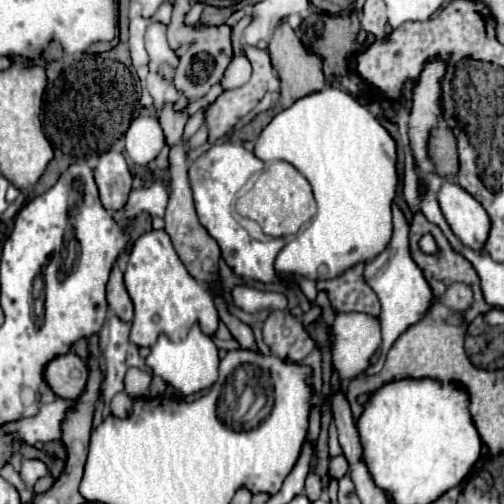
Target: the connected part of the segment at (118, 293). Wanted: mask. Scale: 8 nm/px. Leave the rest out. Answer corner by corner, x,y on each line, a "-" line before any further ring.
114,264
112,272
110,272
110,280
108,280
108,288
106,288
106,298
108,298
108,308
120,318
120,320
132,320
134,314
134,306
132,300
124,288
124,280
122,280
122,272
118,268
118,264

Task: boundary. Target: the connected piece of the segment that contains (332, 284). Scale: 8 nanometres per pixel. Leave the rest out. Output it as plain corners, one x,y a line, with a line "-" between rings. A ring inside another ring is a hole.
356,264
338,278
318,282
318,290
326,292
336,312
366,312
372,316
380,314
380,302
362,278
364,264

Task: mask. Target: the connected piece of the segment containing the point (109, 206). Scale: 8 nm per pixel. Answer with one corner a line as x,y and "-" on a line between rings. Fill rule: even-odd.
114,150
102,154
98,166
94,168
94,178
100,190
102,206
110,212
122,210
132,190
132,176
126,158

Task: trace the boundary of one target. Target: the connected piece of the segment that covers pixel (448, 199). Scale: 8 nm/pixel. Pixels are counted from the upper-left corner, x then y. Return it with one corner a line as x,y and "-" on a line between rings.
444,184
438,192
438,202
456,238
472,250
474,246
484,248
490,232
490,216
478,200
458,184

